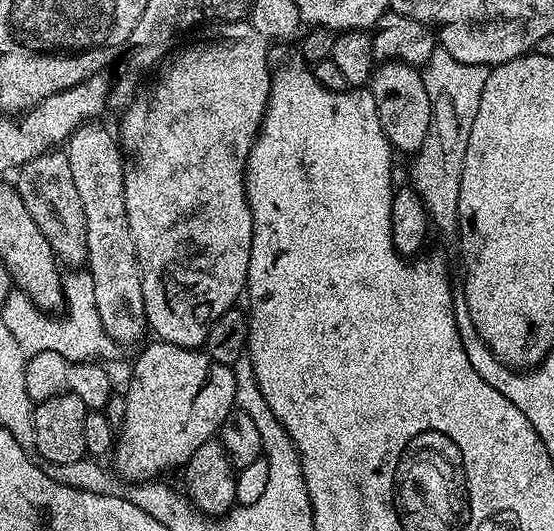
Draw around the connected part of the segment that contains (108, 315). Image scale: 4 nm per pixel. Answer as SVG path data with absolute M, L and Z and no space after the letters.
M91 121L83 124L82 127L73 131L69 139L64 144L64 150L68 157L68 166L72 168L72 182L76 184L76 193L80 193L80 205L84 205L84 221L88 221L88 249L85 266L88 268L92 277L93 288L96 295L96 309L99 310L100 320L103 321L103 327L107 330L108 337L114 339L118 345L123 343L141 344L148 335L148 324L146 321L146 310L144 309L144 289L142 288L142 270L140 261L136 253L136 241L132 241L132 229L128 229L128 209L124 209L124 177L126 176L126 165L119 140L105 127L102 121Z

